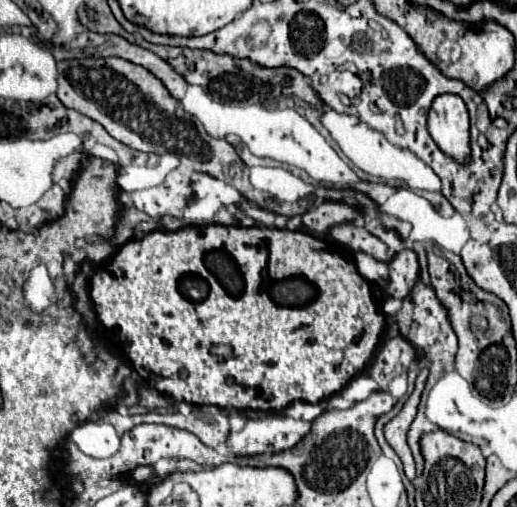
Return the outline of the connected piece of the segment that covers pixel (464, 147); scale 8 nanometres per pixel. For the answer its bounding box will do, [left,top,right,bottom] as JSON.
[428,96,470,164]

